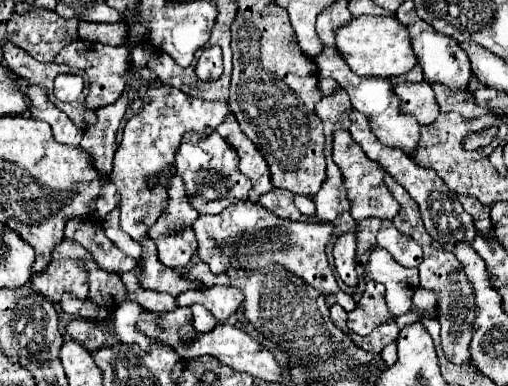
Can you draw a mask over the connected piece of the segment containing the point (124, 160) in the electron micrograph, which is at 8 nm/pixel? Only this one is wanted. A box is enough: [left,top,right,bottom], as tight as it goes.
[109,84,229,242]

